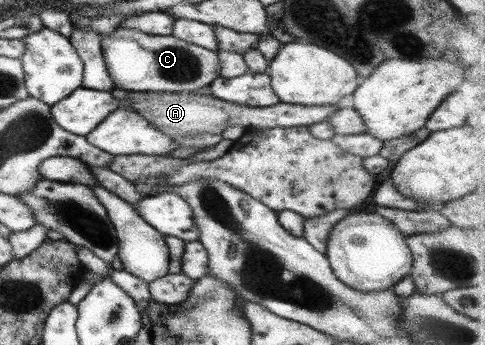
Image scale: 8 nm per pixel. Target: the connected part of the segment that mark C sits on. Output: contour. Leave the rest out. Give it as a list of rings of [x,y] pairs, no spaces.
[[[119,29],[105,34],[100,42],[103,64],[116,89],[131,92],[183,91],[198,93],[219,76],[216,51],[209,51],[169,35],[147,35],[136,29]]]

